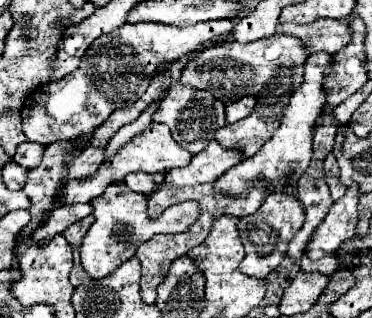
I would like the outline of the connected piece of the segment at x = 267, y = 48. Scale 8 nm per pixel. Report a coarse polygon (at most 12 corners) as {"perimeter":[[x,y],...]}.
{"perimeter":[[290,34],[224,42],[188,62],[180,84],[222,102],[258,96],[310,50]]}

